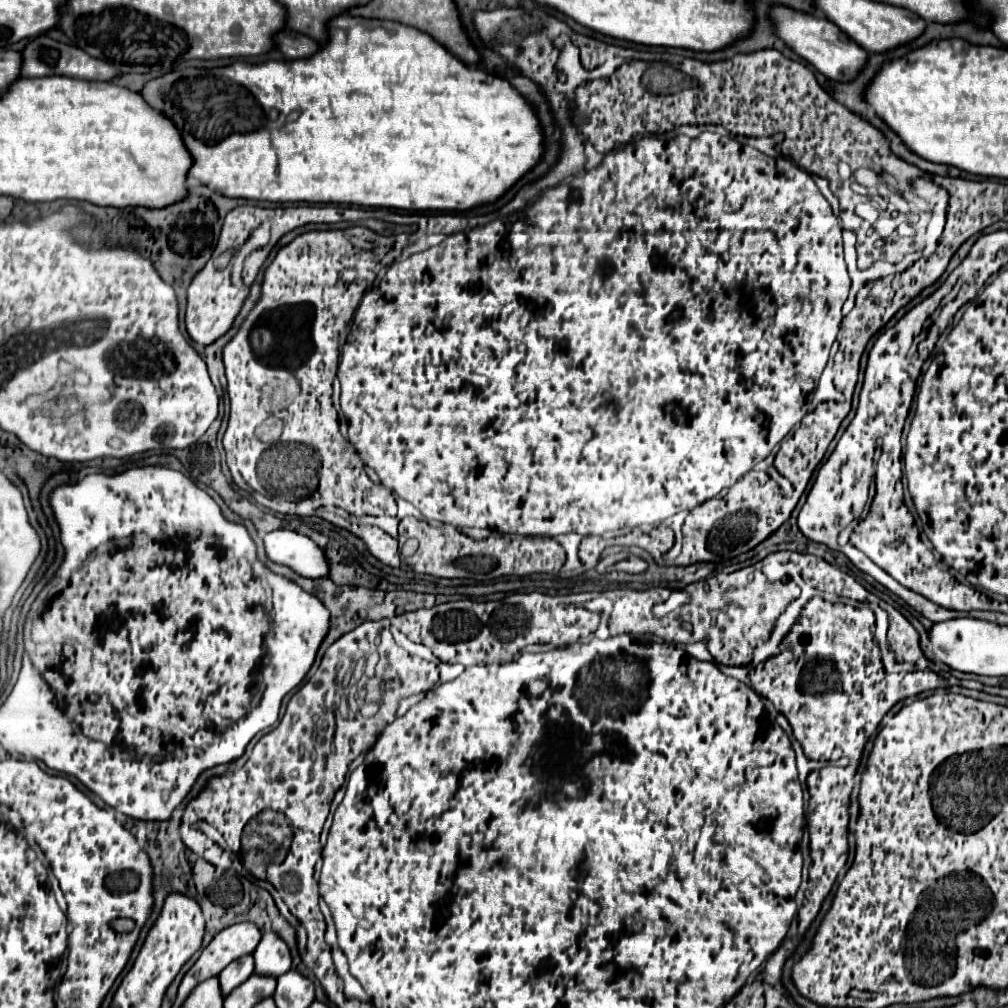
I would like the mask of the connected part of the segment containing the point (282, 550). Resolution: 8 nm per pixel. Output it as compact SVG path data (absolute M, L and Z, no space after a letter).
M280 528L264 536L266 554L278 564L286 564L304 578L322 578L330 572L330 562L324 550L308 536Z

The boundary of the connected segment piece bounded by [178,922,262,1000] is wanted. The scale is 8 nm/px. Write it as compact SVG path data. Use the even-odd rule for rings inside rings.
M238 922L234 926L224 928L214 936L214 940L202 950L200 958L194 966L184 974L182 984L178 988L178 998L186 998L196 984L210 976L218 976L230 962L240 956L252 954L262 938L260 928L251 922Z

